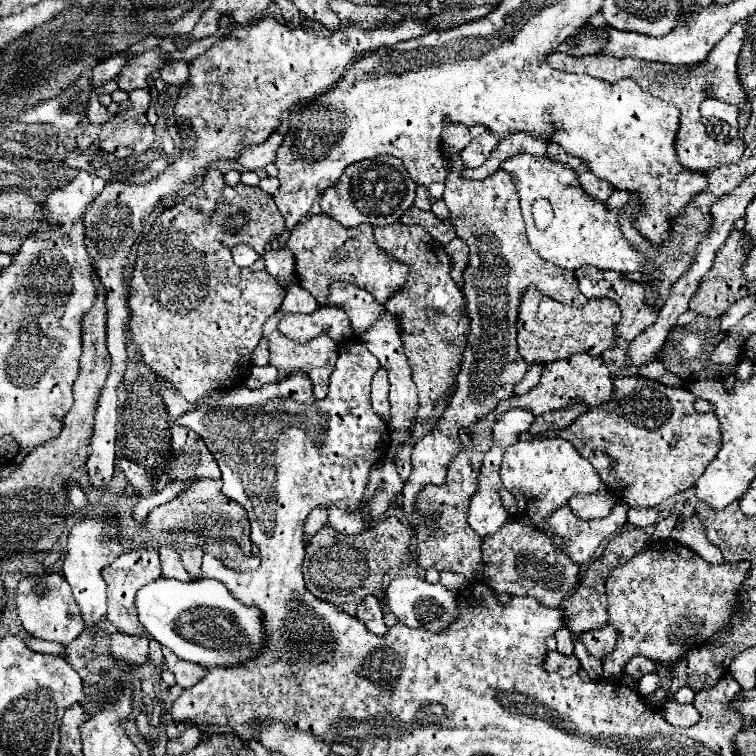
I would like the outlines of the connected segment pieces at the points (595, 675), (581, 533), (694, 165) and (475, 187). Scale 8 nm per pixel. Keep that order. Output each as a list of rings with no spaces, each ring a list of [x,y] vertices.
[[[576,643],[574,655],[580,659],[582,669],[586,671],[586,675],[588,675],[590,679],[602,679],[602,661],[598,661],[596,657],[592,657],[582,643]]]
[[[618,501],[608,517],[584,521],[576,517],[568,505],[564,505],[550,515],[548,525],[556,535],[570,539],[568,545],[570,559],[578,565],[584,565],[590,561],[590,557],[594,555],[596,547],[604,537],[616,533],[626,525],[628,521],[626,513],[628,513],[628,505],[624,501]]]
[[[732,27],[720,43],[708,53],[708,59],[704,63],[696,63],[696,67],[672,67],[670,63],[646,63],[646,61],[628,61],[628,59],[612,59],[608,55],[592,55],[586,59],[568,57],[566,53],[552,53],[546,61],[550,67],[570,73],[588,73],[592,77],[598,77],[608,83],[616,83],[620,79],[632,79],[636,81],[646,93],[656,95],[664,99],[666,103],[672,103],[680,109],[680,127],[676,133],[676,157],[678,163],[686,169],[710,169],[722,163],[738,163],[738,159],[744,153],[744,139],[734,137],[730,141],[716,141],[710,139],[706,133],[706,125],[700,123],[700,103],[704,99],[718,99],[722,103],[734,105],[738,111],[742,111],[748,105],[746,91],[738,83],[738,71],[736,71],[736,57],[740,53],[740,47],[744,43],[744,27]]]
[[[446,155],[446,163],[448,175],[444,183],[444,201],[450,211],[448,219],[456,227],[456,235],[470,247],[470,259],[464,271],[464,297],[470,333],[456,379],[456,391],[448,403],[448,409],[438,419],[436,427],[412,449],[412,475],[404,485],[406,513],[412,513],[416,493],[424,485],[446,483],[444,435],[456,437],[458,431],[468,425],[468,417],[484,417],[492,413],[492,407],[496,407],[498,401],[514,397],[516,383],[520,383],[520,379],[526,375],[528,363],[520,357],[516,347],[516,315],[524,287],[532,283],[548,297],[572,307],[584,307],[588,303],[588,299],[578,289],[574,271],[544,261],[530,249],[518,205],[518,193],[506,171],[498,169],[488,179],[472,181],[462,177],[464,163],[460,155]]]

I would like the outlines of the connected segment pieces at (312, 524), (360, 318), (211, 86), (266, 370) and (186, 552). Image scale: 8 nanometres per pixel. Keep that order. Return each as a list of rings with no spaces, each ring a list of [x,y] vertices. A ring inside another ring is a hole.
[[[316,507],[316,509],[312,509],[312,513],[306,519],[306,543],[324,525],[324,519],[328,519],[328,507]]]
[[[332,283],[326,305],[342,307],[356,333],[364,333],[384,313],[384,305],[376,303],[368,291],[350,283]]]
[[[258,17],[260,21],[240,27],[232,31],[230,37],[212,45],[204,55],[196,57],[190,63],[190,79],[188,85],[180,89],[174,117],[176,129],[180,135],[182,153],[170,163],[160,175],[152,181],[136,185],[130,183],[128,177],[142,173],[144,165],[136,163],[130,169],[118,171],[112,181],[106,183],[104,191],[88,205],[84,215],[86,227],[86,251],[94,261],[96,275],[106,289],[106,337],[108,337],[108,353],[110,353],[110,375],[106,385],[100,391],[100,399],[96,403],[94,429],[90,437],[90,455],[86,461],[86,469],[90,481],[96,487],[106,485],[114,473],[114,443],[118,437],[116,429],[116,389],[126,373],[126,325],[130,321],[128,309],[128,279],[126,265],[130,257],[130,249],[136,243],[138,235],[146,219],[154,209],[162,207],[172,197],[184,193],[184,187],[192,183],[204,167],[214,161],[236,161],[244,149],[264,143],[280,125],[280,117],[286,109],[298,105],[304,99],[314,99],[324,91],[332,89],[344,69],[364,53],[374,51],[378,47],[390,47],[398,41],[408,41],[428,33],[428,25],[402,19],[396,25],[384,23],[376,29],[360,29],[356,25],[334,31],[330,37],[318,37],[306,31],[304,27],[288,27],[286,23],[276,21],[274,17]],[[186,129],[194,129],[194,135]]]
[[[264,365],[264,367],[252,367],[248,377],[244,379],[244,385],[252,387],[252,389],[260,389],[262,385],[270,385],[278,381],[278,371],[272,365]]]
[[[174,545],[174,549],[178,551],[180,559],[184,561],[184,567],[190,575],[194,577],[200,577],[200,565],[202,565],[202,555],[204,551],[200,547],[190,547],[190,549],[184,549],[180,545]]]

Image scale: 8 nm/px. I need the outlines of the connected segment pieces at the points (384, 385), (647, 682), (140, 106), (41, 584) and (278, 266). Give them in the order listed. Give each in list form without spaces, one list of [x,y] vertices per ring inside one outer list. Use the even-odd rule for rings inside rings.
[[[380,367],[376,371],[376,375],[372,377],[372,407],[374,411],[388,421],[388,411],[390,411],[390,403],[388,403],[388,371],[384,371],[384,367]]]
[[[652,671],[652,673],[646,673],[646,675],[642,675],[642,677],[638,679],[636,691],[638,691],[642,697],[650,697],[650,695],[656,693],[658,689],[662,689],[662,685],[664,685],[662,675],[656,673],[656,671]]]
[[[136,89],[130,93],[130,103],[130,109],[114,115],[110,121],[100,125],[100,151],[106,151],[118,159],[142,155],[152,149],[156,141],[156,127],[146,119],[150,93]]]
[[[42,573],[42,575],[28,575],[18,583],[16,589],[16,607],[18,617],[24,629],[44,641],[74,641],[84,631],[84,619],[80,615],[80,607],[72,599],[72,589],[68,581],[58,573]]]
[[[276,249],[264,253],[268,273],[280,282],[289,282],[295,267],[294,255],[288,249]]]

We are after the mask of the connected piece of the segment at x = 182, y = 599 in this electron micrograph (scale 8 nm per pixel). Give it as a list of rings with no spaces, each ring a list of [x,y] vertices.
[[[160,577],[148,585],[144,585],[136,593],[136,609],[138,619],[148,631],[152,639],[156,639],[160,645],[174,651],[180,659],[200,663],[204,667],[234,667],[236,663],[246,663],[246,659],[252,659],[252,655],[262,647],[264,641],[264,627],[260,621],[260,611],[256,607],[246,607],[240,601],[232,599],[224,583],[216,579],[198,579],[198,581],[176,581]]]

